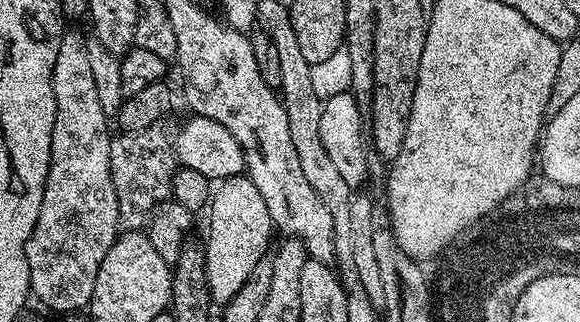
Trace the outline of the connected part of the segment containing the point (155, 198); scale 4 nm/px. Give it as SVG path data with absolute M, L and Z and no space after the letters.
M120 132L112 140L109 163L111 164L113 191L119 204L119 219L122 228L127 231L139 231L148 224L149 218L155 212L155 206L171 197L171 181L175 178L177 158L172 146L163 137L154 137L154 132L141 133Z

